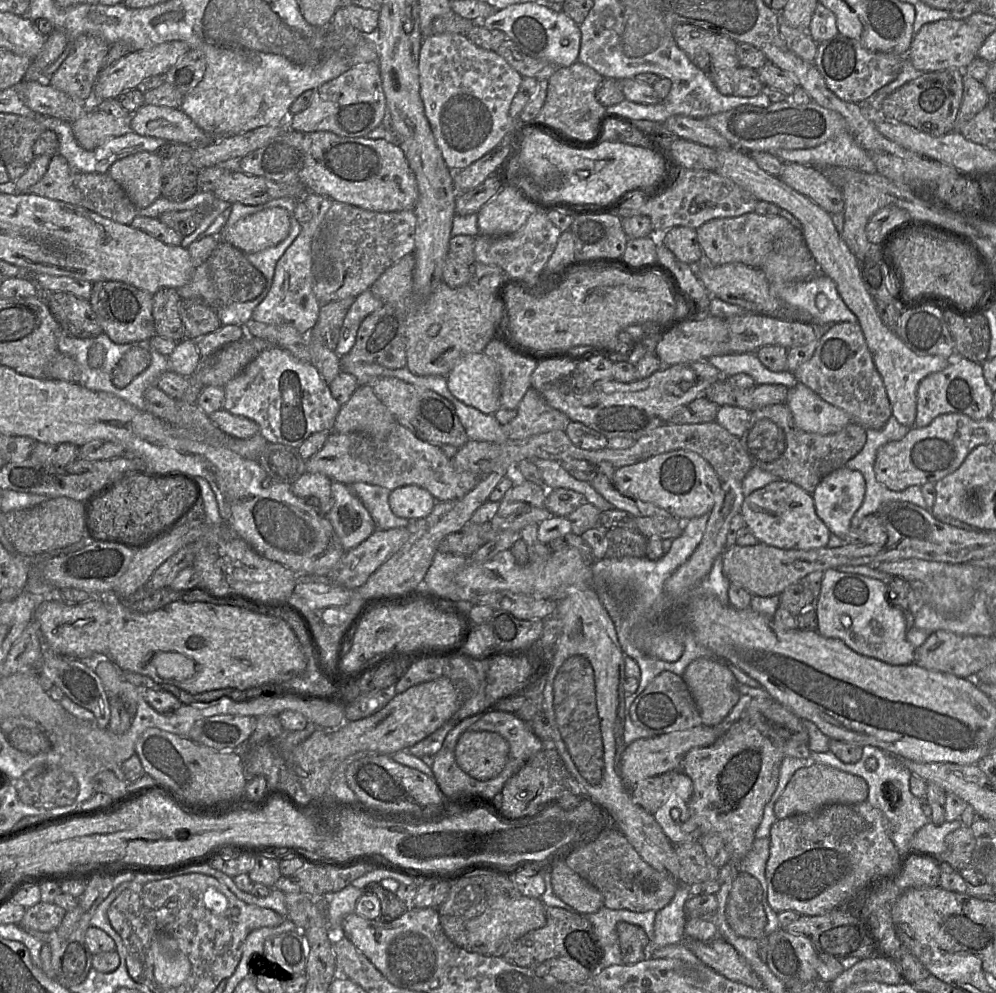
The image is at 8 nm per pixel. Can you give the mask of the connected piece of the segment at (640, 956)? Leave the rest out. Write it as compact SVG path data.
M621 922L617 926L618 943L624 964L635 964L649 956L650 941L640 927Z

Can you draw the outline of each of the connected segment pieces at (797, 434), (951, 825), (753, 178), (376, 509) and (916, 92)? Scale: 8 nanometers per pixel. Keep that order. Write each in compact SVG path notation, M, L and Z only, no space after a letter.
M786 404L769 405L750 412L746 430L739 438L753 466L792 482L810 494L825 476L844 467L856 456L866 439L866 430L855 423L827 435L805 432L796 426Z
M960 820L946 821L940 825L928 821L914 835L909 849L921 849L943 854L947 851L945 843L947 835L961 827L964 827L964 824Z
M738 148L717 149L717 161L718 166L715 171L718 174L731 179L737 185L752 193L758 199L758 201L766 201L776 204L781 209L789 211L800 221L800 223L802 224L802 233L805 238L807 247L809 248L811 254L816 260L819 268L819 273L829 276L836 283L837 290L842 299L844 300L845 304L858 318L858 324L863 331L863 335L869 352L872 356L873 362L883 380L890 402L892 415L900 424L908 428L913 428L915 426L916 419L917 389L920 382L929 374L939 372L945 369L949 365L950 360L941 356L920 356L916 354L907 345L905 345L905 343L898 337L895 332L889 330L883 324L877 313L875 300L867 291L862 281L857 258L848 248L847 244L842 239L840 233L837 231L835 225L833 224L830 213L822 209L807 196L797 192L796 190L788 186L778 176L772 176L771 174L765 172L751 158L749 153L743 150L740 150Z
M355 482L351 487L371 515L375 529L388 530L409 525L409 520L392 512L389 505L390 490L366 482Z
M948 68L923 73L883 100L883 114L934 136L953 131L963 99L963 70Z

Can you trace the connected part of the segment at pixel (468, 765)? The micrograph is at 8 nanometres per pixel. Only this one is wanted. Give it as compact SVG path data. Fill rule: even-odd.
M467 731L455 747L459 768L479 781L497 777L505 768L509 754L508 741L500 734L489 731Z

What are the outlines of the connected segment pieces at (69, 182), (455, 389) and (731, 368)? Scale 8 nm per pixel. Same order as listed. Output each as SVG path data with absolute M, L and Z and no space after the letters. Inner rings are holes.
M57 154L50 157L44 176L34 184L29 192L53 200L59 200L84 207L114 222L130 225L138 216L137 207L123 188L108 173L82 173L73 171L67 160Z
M484 352L462 357L446 380L449 391L464 404L491 415L501 408L499 368Z
M755 353L726 354L712 356L707 360L717 368L724 377L745 373L753 378L756 384L780 384L787 388L798 383L793 373L788 370L774 372L764 366Z

